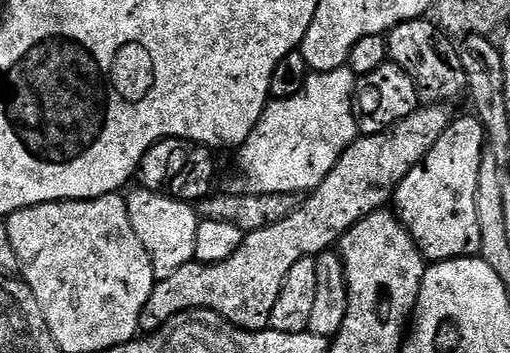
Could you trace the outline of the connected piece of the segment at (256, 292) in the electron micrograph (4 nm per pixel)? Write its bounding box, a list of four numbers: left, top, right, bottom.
[141,105,451,334]

